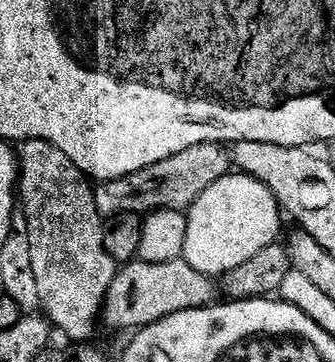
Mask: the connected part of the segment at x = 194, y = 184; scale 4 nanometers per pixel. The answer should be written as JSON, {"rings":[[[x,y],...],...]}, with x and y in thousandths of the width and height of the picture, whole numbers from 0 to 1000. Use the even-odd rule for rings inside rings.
{"rings":[[[669,395],[570,401],[570,412],[546,412],[546,423],[522,423],[499,434],[499,445],[415,467],[397,483],[293,503],[278,530],[284,566],[293,588],[316,608],[346,594],[400,591],[430,599],[463,583],[552,588],[603,533],[642,511],[642,500],[687,481],[699,450],[699,431]]]}

